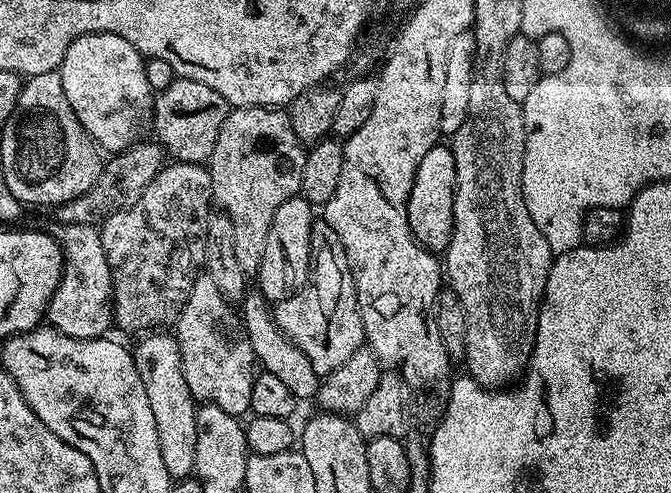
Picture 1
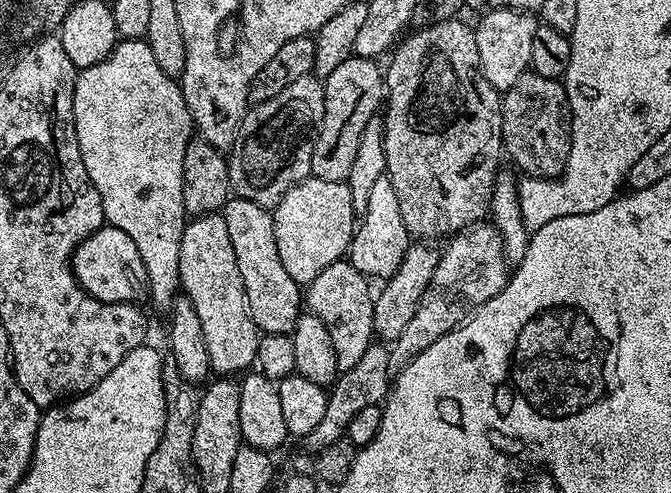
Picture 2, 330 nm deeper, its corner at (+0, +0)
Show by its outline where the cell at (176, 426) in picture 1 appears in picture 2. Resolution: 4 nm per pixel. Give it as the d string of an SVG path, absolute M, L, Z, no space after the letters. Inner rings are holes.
M120 40L102 62L77 71L74 126L86 174L90 174L90 182L94 182L94 190L98 190L102 198L105 221L111 227L130 234L134 246L138 246L138 254L142 254L142 262L146 266L147 299L152 300L156 308L171 309L181 291L178 250L182 250L186 223L182 202L182 158L186 158L186 146L194 138L190 110L179 83L154 62L147 40Z

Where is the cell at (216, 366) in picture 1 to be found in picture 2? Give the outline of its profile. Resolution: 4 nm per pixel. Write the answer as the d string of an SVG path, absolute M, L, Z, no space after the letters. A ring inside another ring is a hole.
M223 215L194 216L185 223L182 250L178 250L178 270L183 295L194 302L194 310L202 321L202 335L206 337L206 351L210 353L213 373L220 378L235 377L235 372L247 373L255 365L261 333L248 313L242 274L238 274L238 258L234 258L234 245L230 242Z

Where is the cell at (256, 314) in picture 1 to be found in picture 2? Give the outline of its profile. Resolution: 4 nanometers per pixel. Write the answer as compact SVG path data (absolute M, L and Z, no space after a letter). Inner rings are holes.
M232 198L224 205L222 215L234 245L234 258L238 258L238 274L242 274L250 318L261 333L291 334L302 314L302 288L282 266L278 242L274 242L272 212L258 206L258 202Z

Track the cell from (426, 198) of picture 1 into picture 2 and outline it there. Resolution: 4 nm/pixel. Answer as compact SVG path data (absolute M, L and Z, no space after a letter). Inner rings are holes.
M382 175L370 190L370 202L366 202L362 223L352 234L346 259L363 276L387 278L398 270L398 266L402 266L409 243L410 237L402 222L402 210L398 210L398 194L394 194L394 186L388 181L387 175Z

